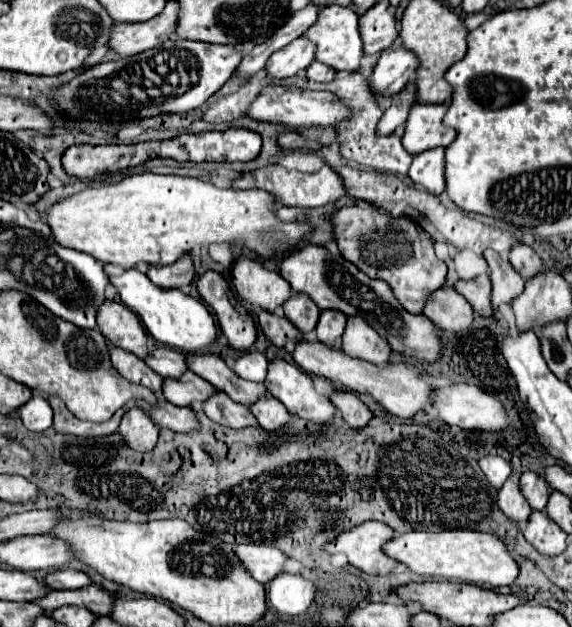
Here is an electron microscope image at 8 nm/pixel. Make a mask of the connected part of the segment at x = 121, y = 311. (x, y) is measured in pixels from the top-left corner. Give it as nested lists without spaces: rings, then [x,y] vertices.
[[[106,301],[98,311],[100,333],[116,347],[122,347],[136,357],[148,355],[148,335],[138,315],[120,301]]]

